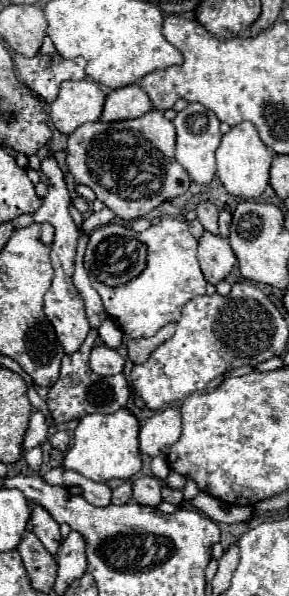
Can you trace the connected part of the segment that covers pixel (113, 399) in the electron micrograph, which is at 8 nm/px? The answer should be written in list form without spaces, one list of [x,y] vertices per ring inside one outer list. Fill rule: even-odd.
[[[92,328],[84,344],[82,344],[82,348],[72,352],[72,354],[66,354],[62,358],[60,378],[48,390],[48,408],[52,412],[54,422],[58,422],[58,424],[70,422],[70,420],[80,420],[84,414],[94,414],[94,412],[112,414],[112,412],[124,408],[128,398],[130,398],[130,384],[128,384],[128,380],[126,380],[126,376],[122,372],[114,374],[114,376],[98,376],[88,366],[90,352],[97,337],[98,330]]]

